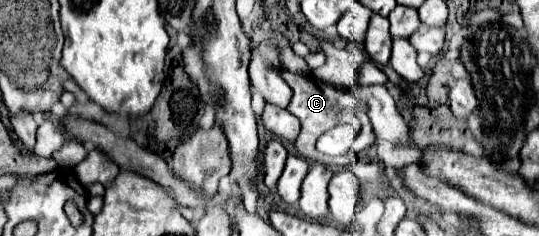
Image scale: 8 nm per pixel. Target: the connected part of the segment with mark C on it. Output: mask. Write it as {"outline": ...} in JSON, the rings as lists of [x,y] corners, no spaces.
{"outline":[[[282,69],[280,75],[282,75],[282,79],[290,85],[290,89],[294,91],[294,97],[292,97],[292,109],[290,109],[290,111],[292,111],[292,115],[296,115],[296,117],[300,119],[300,123],[302,123],[300,135],[298,135],[298,139],[296,139],[296,143],[294,143],[296,149],[298,149],[298,153],[300,153],[300,157],[304,157],[304,159],[308,159],[308,161],[314,161],[314,163],[320,161],[320,163],[324,163],[324,165],[328,167],[334,167],[334,165],[346,165],[346,159],[330,157],[330,155],[318,153],[318,151],[316,151],[316,141],[318,141],[318,137],[320,137],[324,131],[328,131],[328,129],[334,127],[334,125],[352,125],[352,127],[358,127],[358,131],[364,129],[366,125],[370,125],[370,129],[372,129],[372,124],[367,116],[367,107],[365,103],[357,100],[348,90],[336,89],[334,85],[316,79],[312,73],[308,73],[308,75],[298,75],[298,73],[290,73],[288,69]]]}

